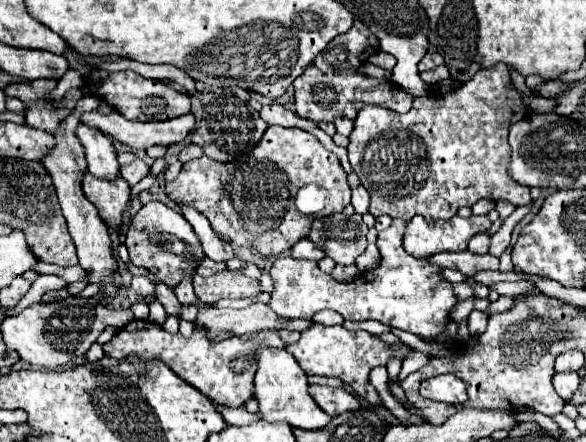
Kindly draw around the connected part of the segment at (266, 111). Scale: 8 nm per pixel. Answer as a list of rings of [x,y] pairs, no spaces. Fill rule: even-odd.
[[[280,103],[264,105],[264,107],[260,109],[260,117],[262,117],[268,125],[280,125],[280,127],[300,127],[300,129],[304,129],[304,131],[308,131],[308,133],[316,135],[316,137],[320,139],[320,143],[322,143],[328,151],[332,151],[334,155],[338,155],[338,159],[340,159],[340,163],[342,163],[342,167],[344,167],[344,171],[346,171],[346,173],[350,173],[350,171],[352,171],[352,167],[350,167],[350,163],[348,163],[346,149],[344,149],[344,147],[338,147],[338,145],[332,141],[332,137],[330,137],[330,135],[326,135],[326,133],[318,127],[318,123],[308,121],[308,119],[302,119],[300,115],[296,115],[294,111],[286,109],[286,107],[284,107],[284,105],[280,105]]]

